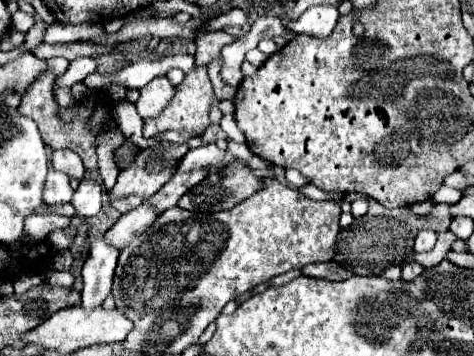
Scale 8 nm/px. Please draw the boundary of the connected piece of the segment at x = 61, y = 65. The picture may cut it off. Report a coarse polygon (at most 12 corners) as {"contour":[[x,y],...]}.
{"contour":[[62,57],[30,85],[18,111],[48,147],[76,151],[96,171],[96,137],[112,103],[104,93],[68,109],[54,99]]}

